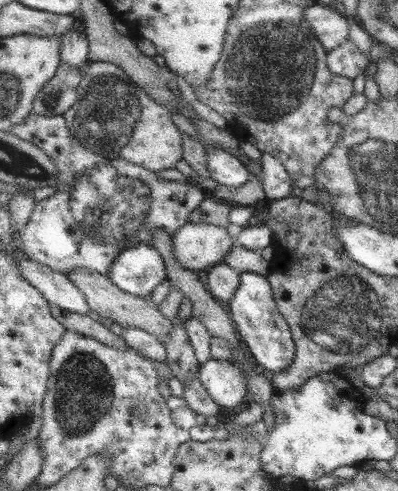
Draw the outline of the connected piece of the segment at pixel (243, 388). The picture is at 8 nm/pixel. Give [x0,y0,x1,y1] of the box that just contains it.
[199,359,249,409]

